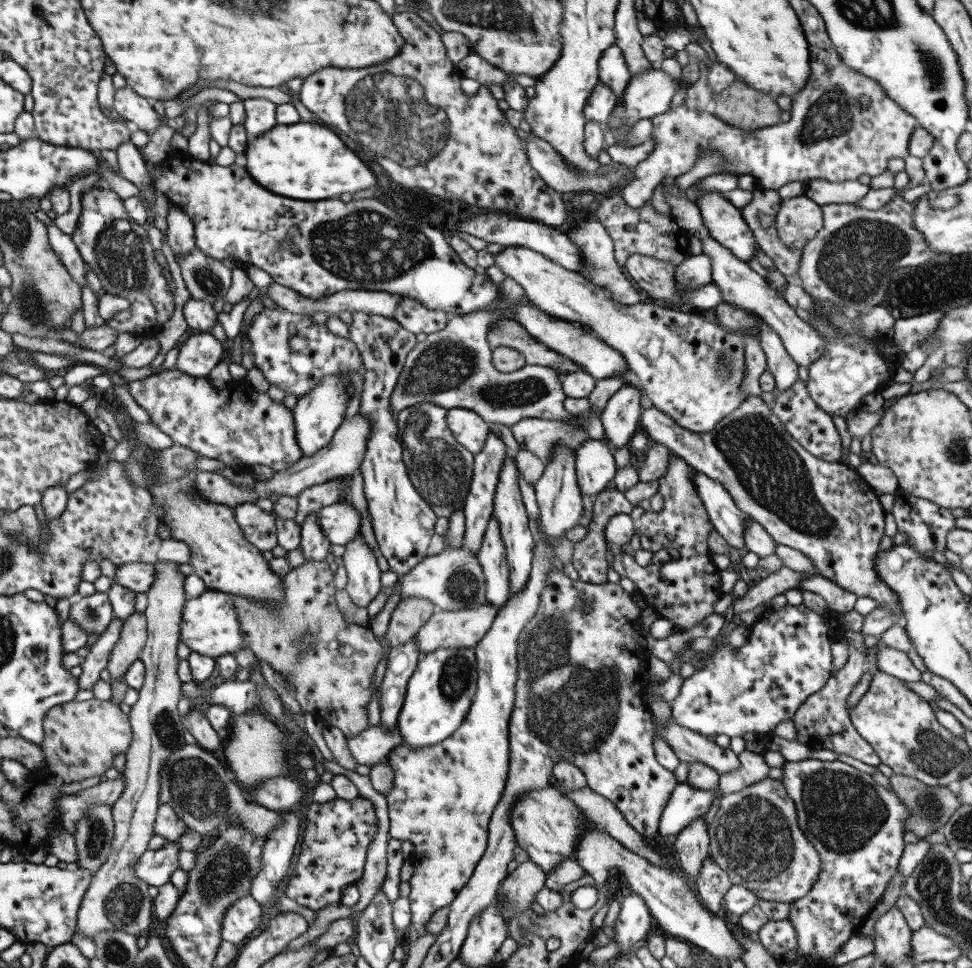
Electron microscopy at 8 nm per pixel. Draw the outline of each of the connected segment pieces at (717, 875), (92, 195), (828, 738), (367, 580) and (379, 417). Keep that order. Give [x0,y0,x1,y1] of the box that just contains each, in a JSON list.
[[696,856,732,914],[71,186,174,334],[792,644,880,766],[341,533,381,608],[346,312,436,576]]

